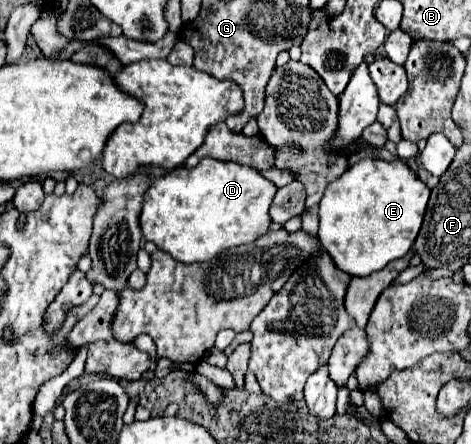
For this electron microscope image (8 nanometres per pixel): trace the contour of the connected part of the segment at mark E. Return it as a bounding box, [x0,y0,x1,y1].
[317,158,431,276]

